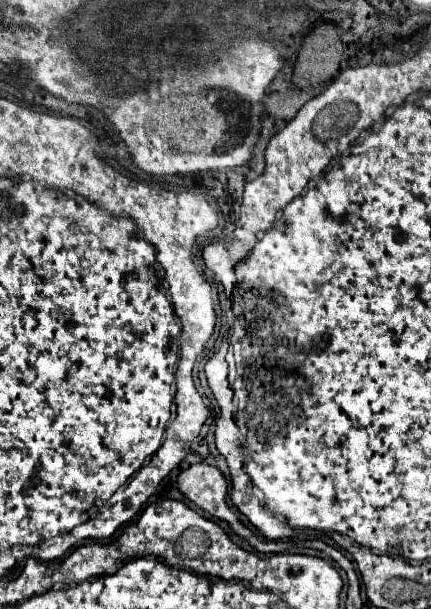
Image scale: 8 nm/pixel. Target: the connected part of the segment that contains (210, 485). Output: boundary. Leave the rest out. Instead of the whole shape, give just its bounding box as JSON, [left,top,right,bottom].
[176,463,250,545]

